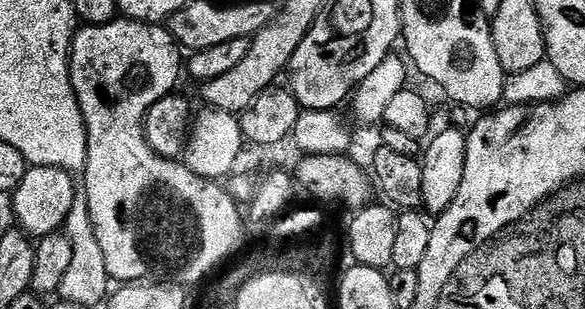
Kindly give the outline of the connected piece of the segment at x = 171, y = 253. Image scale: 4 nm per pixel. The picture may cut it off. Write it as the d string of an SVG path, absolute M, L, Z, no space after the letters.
M115 18L108 24L79 27L70 42L70 81L86 123L88 158L84 173L84 179L86 179L84 199L90 211L92 226L96 230L96 242L100 242L100 254L104 254L104 266L108 270L111 281L114 282L173 282L183 286L198 284L213 268L221 269L231 259L229 256L242 244L242 216L238 213L241 212L240 205L227 194L225 187L221 183L204 179L200 174L192 174L192 170L188 170L185 163L157 156L146 141L144 125L147 110L157 100L177 89L174 87L178 84L178 55L180 55L178 44L171 38L165 27L158 24L142 24L138 20L125 18Z

